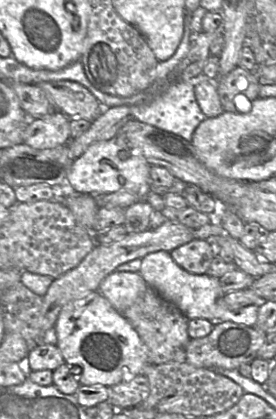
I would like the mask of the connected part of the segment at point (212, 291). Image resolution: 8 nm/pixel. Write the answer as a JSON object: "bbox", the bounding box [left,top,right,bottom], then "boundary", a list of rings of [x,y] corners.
{"bbox":[139,251,258,326],"boundary":[[[157,251],[146,255],[142,259],[139,273],[149,286],[165,300],[174,304],[189,320],[204,318],[213,326],[228,321],[253,326],[257,321],[258,305],[248,305],[237,311],[229,310],[222,302],[225,294],[222,292],[219,278],[184,270],[173,260],[168,251]]]}

